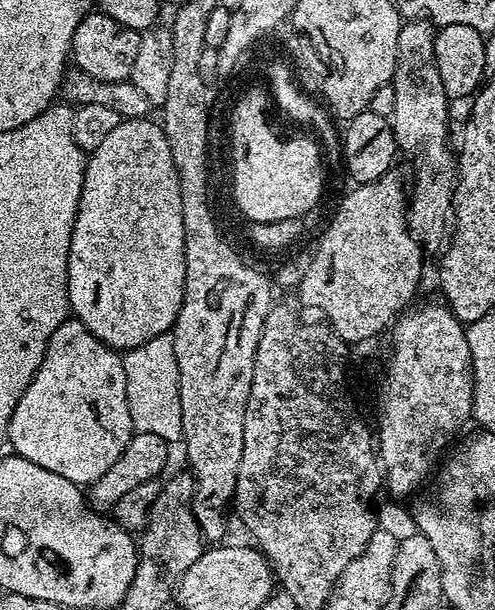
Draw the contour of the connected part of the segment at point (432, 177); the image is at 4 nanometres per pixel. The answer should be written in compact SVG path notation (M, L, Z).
M412 18L403 22L401 36L397 36L397 64L395 75L390 80L393 86L393 112L391 127L395 133L395 145L400 151L415 157L419 165L419 179L415 182L415 191L409 194L409 222L415 226L439 226L443 218L450 219L455 204L455 183L457 181L457 158L447 147L447 105L449 99L445 84L441 84L441 72L437 72L435 55L435 36L437 30L426 18Z

